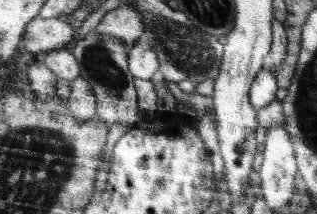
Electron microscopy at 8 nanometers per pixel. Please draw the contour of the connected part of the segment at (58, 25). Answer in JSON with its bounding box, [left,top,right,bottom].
[23,16,75,54]

